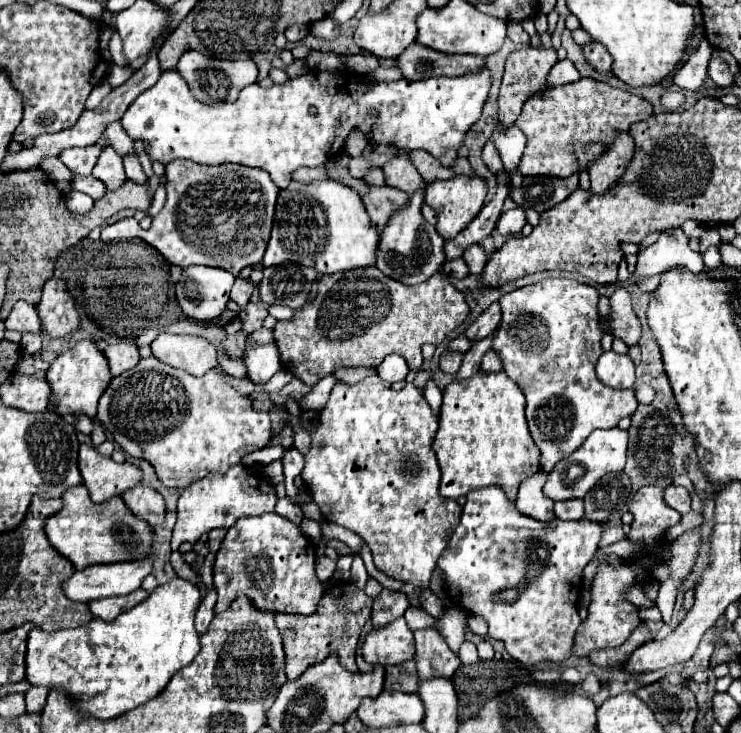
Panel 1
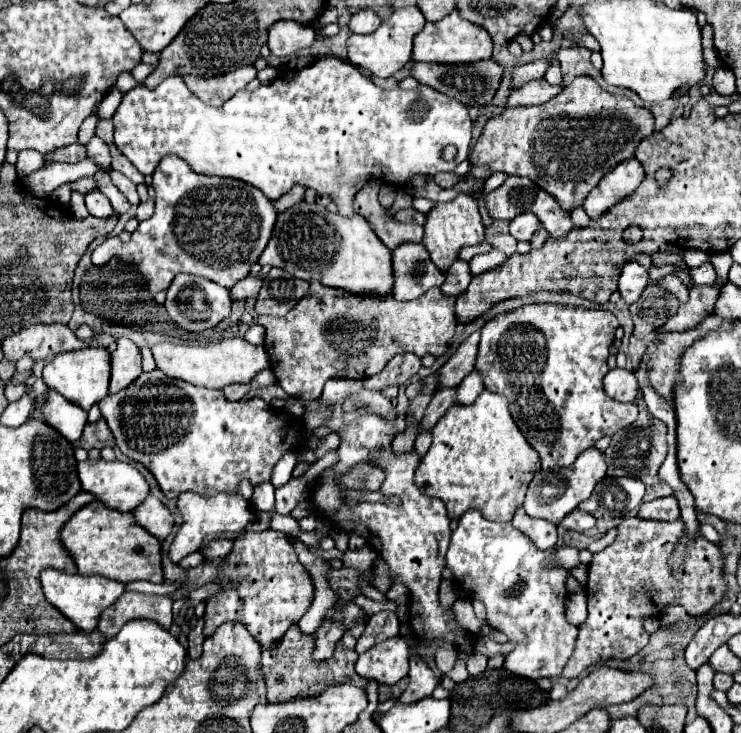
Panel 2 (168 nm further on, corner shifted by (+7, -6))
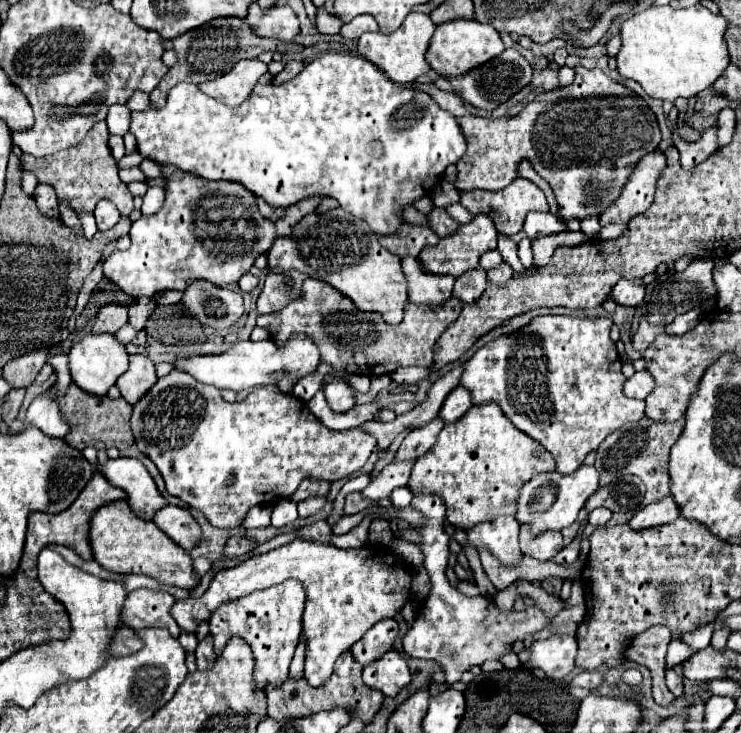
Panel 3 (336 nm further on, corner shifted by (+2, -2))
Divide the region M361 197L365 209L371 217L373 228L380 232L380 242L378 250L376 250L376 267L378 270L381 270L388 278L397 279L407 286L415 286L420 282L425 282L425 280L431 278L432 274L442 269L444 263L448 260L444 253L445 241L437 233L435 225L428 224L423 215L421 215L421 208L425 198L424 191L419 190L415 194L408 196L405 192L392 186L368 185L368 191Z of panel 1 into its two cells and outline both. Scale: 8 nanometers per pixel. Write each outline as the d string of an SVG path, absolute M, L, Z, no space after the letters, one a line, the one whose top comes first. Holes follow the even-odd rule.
M371 186L361 196L365 209L371 217L373 228L382 232L389 219L404 206L408 206L409 196L392 186Z
M419 190L415 192L415 194L409 196L408 206L404 206L403 209L395 211L389 219L387 226L380 232L380 242L378 250L376 250L376 267L378 270L381 270L388 278L397 279L407 286L415 286L420 282L425 282L425 280L431 278L432 274L440 271L444 263L448 260L444 253L444 239L437 233L435 225L428 224L423 218L423 215L421 215L424 198L424 191Z

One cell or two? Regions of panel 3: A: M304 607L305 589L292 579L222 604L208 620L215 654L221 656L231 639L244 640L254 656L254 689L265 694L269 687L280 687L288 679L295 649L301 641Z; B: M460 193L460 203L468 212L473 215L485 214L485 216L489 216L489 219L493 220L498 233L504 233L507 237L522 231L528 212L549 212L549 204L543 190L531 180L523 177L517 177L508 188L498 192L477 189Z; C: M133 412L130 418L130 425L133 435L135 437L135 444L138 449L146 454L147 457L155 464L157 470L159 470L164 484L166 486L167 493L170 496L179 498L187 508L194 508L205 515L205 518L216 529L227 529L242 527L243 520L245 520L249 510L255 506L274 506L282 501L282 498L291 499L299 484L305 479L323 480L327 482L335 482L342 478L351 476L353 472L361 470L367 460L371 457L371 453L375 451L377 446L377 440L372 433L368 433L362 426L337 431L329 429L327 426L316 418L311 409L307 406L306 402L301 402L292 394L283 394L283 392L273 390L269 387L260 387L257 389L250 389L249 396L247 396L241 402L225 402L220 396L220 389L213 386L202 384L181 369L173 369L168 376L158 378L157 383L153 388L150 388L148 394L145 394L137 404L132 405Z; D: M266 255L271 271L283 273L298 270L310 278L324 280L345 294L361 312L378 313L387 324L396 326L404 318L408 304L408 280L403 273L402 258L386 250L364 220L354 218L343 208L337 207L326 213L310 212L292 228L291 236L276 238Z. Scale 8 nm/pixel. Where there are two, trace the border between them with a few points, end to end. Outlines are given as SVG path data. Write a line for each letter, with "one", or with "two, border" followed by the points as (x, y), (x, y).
A: one
B: one
C: one
D: one

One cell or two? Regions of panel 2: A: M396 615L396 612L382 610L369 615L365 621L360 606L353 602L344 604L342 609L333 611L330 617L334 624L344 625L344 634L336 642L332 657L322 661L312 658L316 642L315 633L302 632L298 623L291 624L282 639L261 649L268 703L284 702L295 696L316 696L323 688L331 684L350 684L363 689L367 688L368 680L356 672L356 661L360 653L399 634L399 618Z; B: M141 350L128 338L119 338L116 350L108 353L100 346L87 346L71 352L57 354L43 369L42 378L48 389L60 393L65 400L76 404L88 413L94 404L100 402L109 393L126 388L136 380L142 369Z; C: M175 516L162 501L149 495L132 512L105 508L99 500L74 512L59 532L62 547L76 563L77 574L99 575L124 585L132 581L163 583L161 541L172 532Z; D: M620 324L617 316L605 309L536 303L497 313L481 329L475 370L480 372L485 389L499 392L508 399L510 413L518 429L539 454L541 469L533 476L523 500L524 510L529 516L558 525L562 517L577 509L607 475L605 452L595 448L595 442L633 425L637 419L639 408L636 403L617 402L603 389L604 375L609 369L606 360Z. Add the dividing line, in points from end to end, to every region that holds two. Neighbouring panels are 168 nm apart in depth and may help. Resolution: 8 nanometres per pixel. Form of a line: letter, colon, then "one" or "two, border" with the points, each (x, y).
A: two, border (365, 621), (363, 632), (357, 638), (354, 646), (358, 655)
B: two, border (110, 353), (110, 373), (109, 392)
C: two, border (131, 512), (133, 518), (141, 527), (161, 540)
D: two, border (593, 446), (584, 449), (569, 465), (541, 469)

